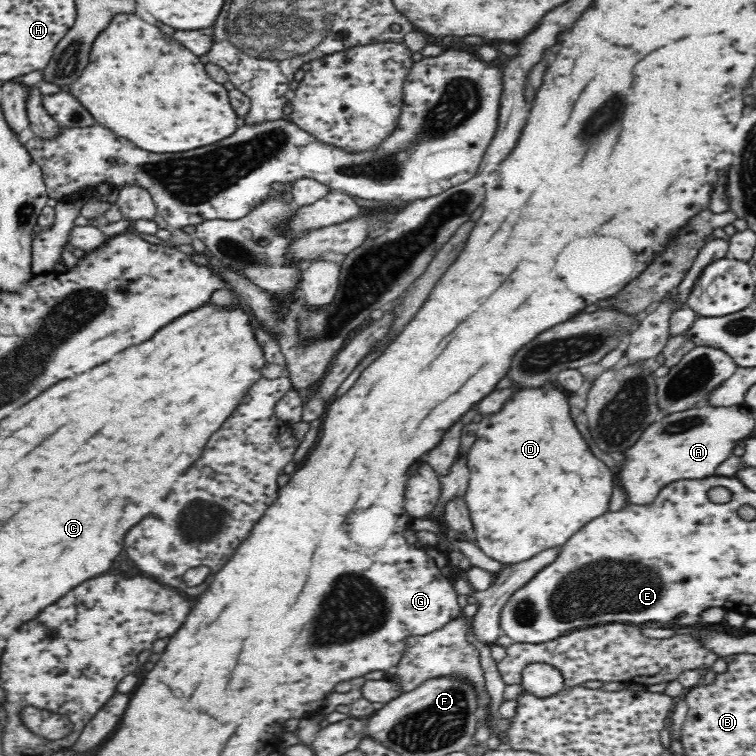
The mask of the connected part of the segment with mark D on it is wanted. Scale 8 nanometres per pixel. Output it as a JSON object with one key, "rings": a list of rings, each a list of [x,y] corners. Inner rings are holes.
{"rings":[[[552,387],[516,391],[498,414],[478,424],[478,436],[467,452],[470,476],[463,500],[476,533],[475,544],[484,554],[505,566],[524,562],[543,550],[564,545],[592,519],[604,514],[616,486],[616,476],[604,461],[600,462],[580,432],[574,428],[568,412],[568,400]]]}

